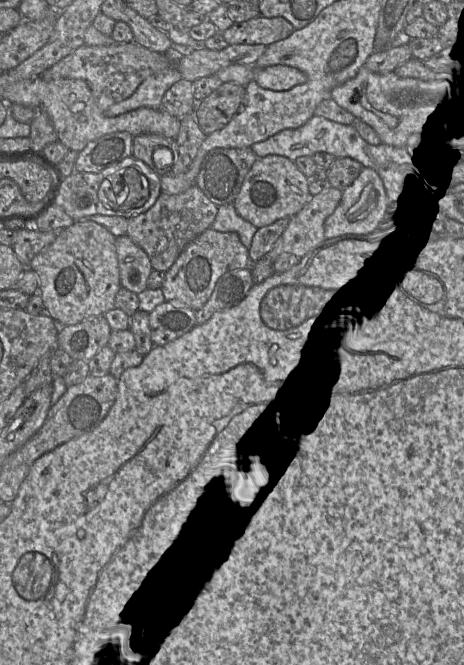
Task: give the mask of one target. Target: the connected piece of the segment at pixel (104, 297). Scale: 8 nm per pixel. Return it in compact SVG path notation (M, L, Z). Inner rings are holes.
M83 219L80 221L75 221L71 226L58 231L54 242L34 256L28 268L35 271L39 277L39 293L43 299L44 312L48 314L53 320L61 323L63 326L71 326L79 324L92 317L104 316L105 313L115 308L115 298L121 288L119 263L115 245L116 238L117 237L115 237L104 226L92 220Z

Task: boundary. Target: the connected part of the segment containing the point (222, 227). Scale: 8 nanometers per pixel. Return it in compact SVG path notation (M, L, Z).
M233 204L218 207L218 213L211 228L219 232L237 233L240 241L248 250L251 247L253 236L258 230L256 226L243 219L237 213Z

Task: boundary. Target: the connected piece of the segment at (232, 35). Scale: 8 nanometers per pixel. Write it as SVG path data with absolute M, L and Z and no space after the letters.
M258 16L248 21L234 23L230 28L222 32L229 45L270 44L289 37L295 28L283 17L266 18Z

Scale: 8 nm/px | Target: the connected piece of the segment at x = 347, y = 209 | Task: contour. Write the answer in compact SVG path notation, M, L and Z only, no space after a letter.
M364 167L355 181L343 190L342 199L335 211L325 220L326 239L348 234L369 234L378 231L389 208L385 185L378 173Z

